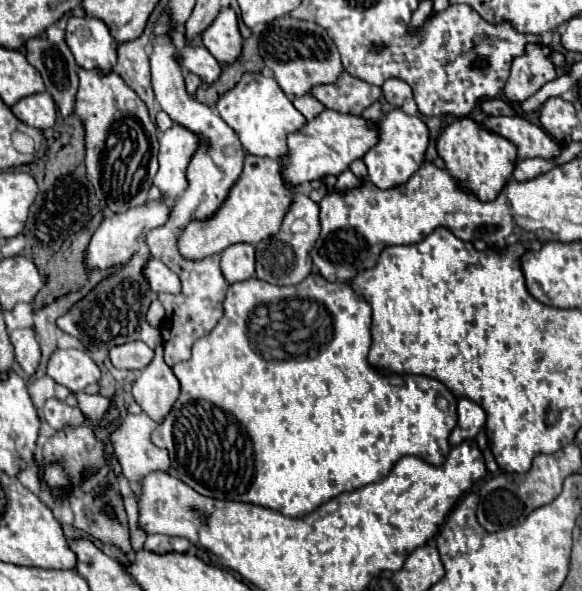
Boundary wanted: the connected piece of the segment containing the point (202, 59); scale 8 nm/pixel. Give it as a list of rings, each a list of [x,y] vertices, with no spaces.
[[[175,31],[172,35],[172,43],[183,56],[183,66],[197,74],[205,84],[213,84],[219,80],[223,66],[211,56],[211,52],[205,46],[192,46],[186,44],[184,34]]]

